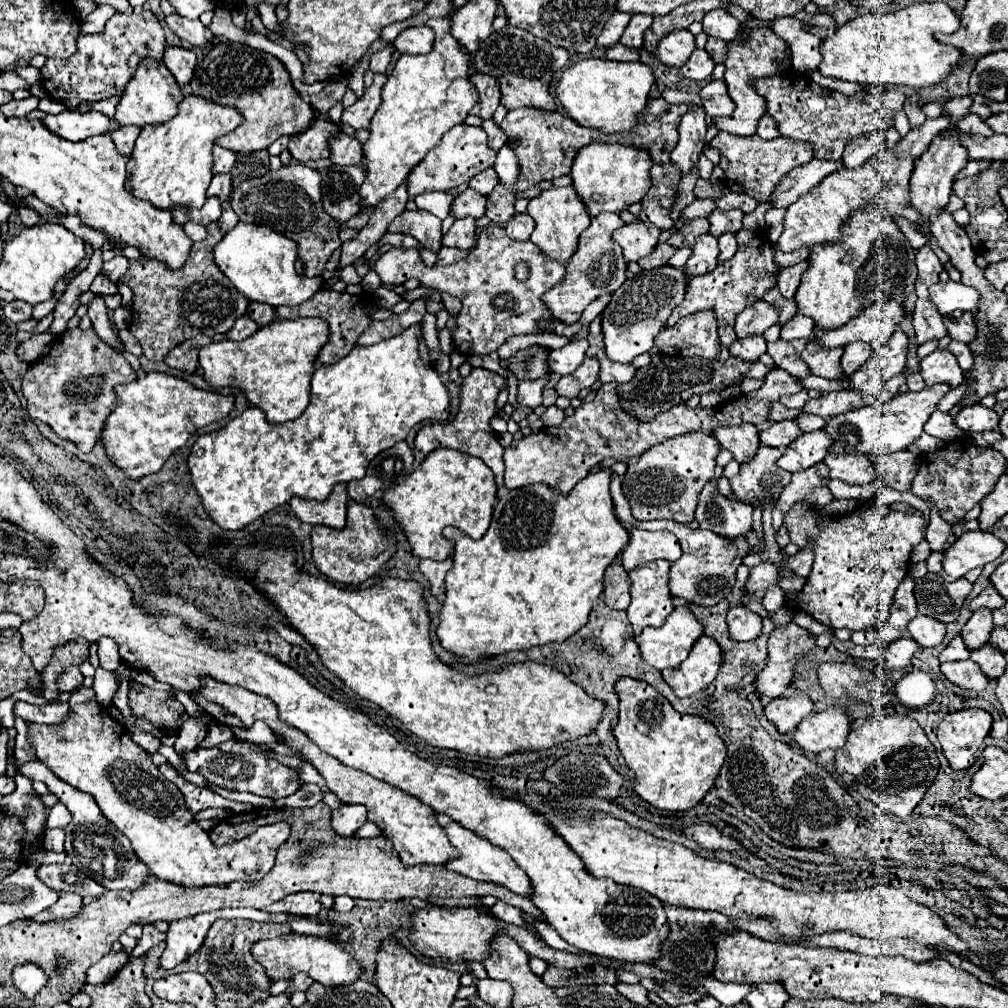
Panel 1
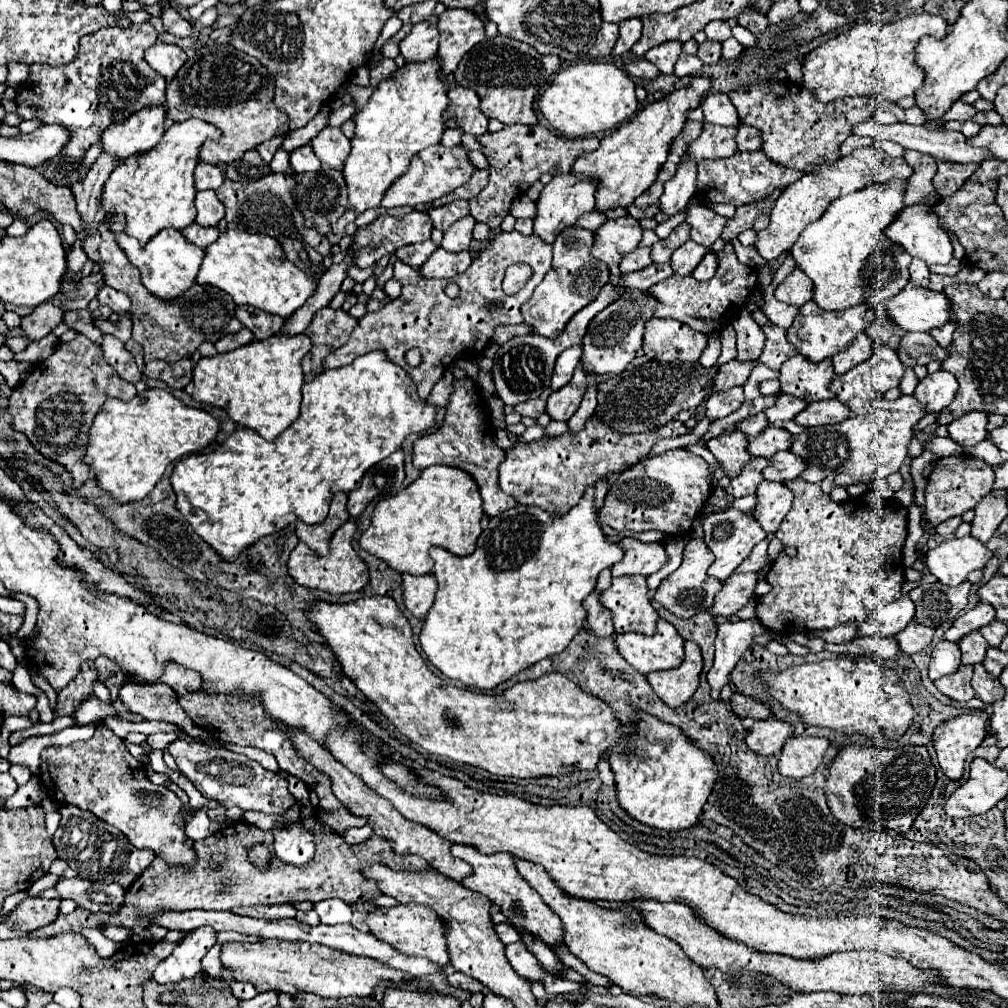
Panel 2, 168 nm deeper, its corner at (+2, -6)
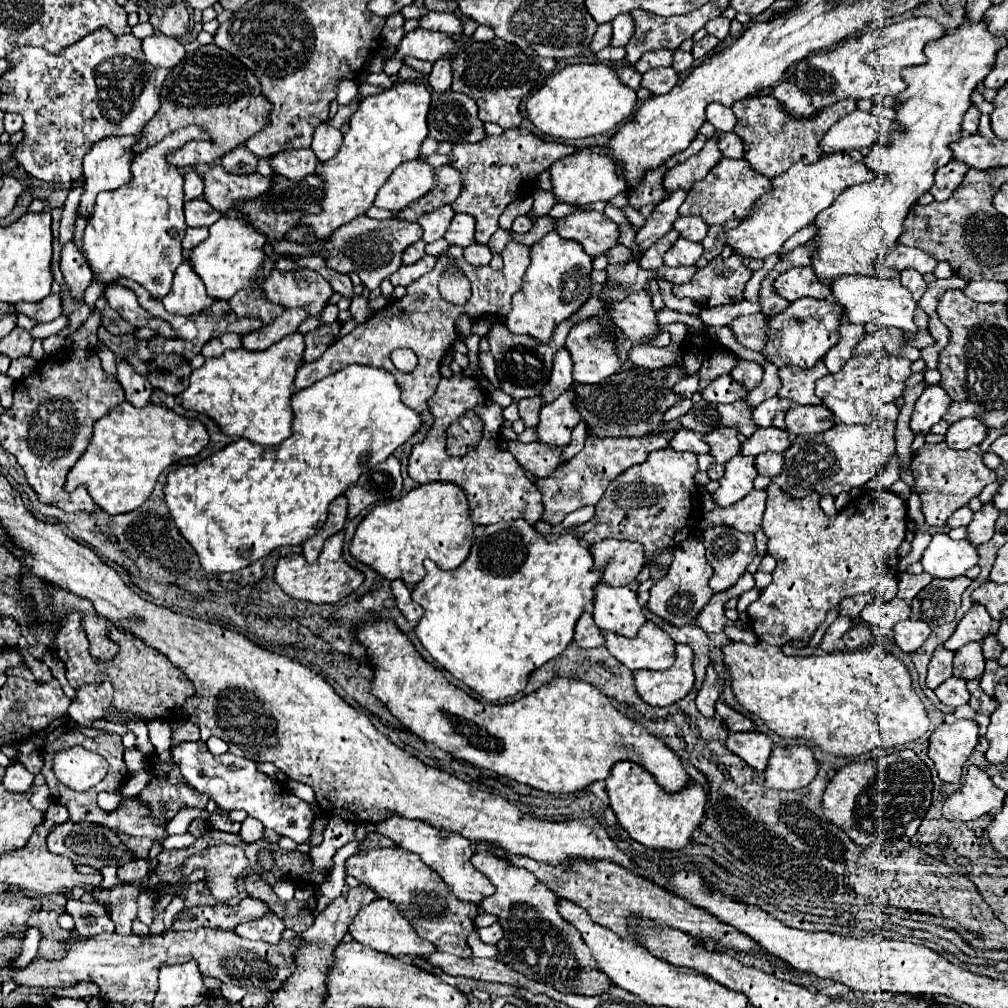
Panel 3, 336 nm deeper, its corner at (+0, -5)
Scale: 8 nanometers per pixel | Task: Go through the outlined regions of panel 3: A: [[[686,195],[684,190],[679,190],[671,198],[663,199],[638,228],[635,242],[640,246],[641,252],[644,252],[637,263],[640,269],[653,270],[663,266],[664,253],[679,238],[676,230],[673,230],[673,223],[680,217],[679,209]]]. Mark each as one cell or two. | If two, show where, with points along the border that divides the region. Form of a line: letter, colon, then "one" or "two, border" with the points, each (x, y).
A: two, border (672, 230), (670, 229), (644, 252)

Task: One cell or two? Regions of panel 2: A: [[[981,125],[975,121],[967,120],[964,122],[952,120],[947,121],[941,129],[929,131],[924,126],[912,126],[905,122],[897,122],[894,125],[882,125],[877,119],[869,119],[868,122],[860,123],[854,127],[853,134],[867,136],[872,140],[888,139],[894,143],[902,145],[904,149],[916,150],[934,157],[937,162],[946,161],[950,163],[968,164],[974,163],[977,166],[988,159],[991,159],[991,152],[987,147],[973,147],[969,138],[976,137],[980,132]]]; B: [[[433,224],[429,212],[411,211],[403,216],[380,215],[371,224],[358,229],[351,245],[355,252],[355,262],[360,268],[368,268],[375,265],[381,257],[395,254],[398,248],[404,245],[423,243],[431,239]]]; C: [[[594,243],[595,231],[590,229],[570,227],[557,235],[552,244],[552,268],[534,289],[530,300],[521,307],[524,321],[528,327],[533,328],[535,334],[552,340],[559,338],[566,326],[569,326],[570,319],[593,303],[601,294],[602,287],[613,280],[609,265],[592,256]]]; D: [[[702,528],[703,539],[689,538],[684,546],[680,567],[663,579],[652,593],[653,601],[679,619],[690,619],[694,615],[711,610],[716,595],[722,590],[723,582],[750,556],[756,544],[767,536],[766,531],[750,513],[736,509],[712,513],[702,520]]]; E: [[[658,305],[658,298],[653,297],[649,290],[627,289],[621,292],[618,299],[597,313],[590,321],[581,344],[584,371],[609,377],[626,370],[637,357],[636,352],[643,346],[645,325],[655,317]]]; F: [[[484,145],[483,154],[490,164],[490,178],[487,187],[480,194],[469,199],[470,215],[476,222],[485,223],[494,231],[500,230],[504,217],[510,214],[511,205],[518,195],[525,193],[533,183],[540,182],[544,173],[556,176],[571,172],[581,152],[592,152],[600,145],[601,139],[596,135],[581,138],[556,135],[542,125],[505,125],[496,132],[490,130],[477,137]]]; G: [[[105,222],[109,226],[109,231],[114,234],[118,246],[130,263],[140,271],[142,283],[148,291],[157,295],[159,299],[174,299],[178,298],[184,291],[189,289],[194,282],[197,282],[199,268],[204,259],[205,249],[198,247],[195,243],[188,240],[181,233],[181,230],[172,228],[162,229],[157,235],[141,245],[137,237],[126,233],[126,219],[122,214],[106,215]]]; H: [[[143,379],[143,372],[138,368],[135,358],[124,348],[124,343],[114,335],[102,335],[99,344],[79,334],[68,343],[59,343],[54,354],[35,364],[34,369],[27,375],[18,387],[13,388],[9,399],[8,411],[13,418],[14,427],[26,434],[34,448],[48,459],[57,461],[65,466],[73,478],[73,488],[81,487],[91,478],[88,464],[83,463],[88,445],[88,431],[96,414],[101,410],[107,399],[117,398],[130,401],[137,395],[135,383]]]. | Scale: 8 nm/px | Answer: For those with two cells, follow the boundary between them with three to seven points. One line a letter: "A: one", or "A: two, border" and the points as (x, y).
A: two, border (942, 127), (959, 130), (968, 138)
B: one
C: one
D: two, border (703, 539), (714, 555), (714, 560), (707, 568), (707, 572), (722, 582)
E: one
F: one
G: one
H: two, border (99, 343), (103, 358), (123, 378), (134, 383)

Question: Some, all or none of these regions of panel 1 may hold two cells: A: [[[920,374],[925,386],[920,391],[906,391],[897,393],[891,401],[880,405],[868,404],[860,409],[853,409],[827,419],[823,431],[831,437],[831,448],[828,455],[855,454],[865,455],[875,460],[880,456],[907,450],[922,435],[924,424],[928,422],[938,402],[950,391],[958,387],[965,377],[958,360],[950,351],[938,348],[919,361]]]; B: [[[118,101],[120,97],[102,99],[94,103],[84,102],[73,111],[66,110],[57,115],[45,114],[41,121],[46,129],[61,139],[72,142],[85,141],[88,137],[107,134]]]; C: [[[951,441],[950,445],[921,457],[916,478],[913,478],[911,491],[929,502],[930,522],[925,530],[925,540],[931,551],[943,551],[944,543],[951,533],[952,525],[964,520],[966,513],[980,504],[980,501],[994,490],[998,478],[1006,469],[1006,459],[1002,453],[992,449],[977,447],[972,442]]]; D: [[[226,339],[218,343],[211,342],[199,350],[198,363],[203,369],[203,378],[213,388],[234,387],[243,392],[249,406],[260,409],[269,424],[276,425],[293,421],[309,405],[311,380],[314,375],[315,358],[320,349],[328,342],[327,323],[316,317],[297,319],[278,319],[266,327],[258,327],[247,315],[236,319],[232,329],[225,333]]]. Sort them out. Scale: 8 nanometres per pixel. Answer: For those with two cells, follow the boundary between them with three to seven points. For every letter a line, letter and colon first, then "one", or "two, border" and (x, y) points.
A: two, border (925, 386), (945, 382), (951, 387)
B: two, border (73, 111), (98, 110), (110, 119)
C: two, border (929, 503), (948, 523), (952, 524)
D: two, border (258, 327), (252, 334), (242, 340), (226, 339)

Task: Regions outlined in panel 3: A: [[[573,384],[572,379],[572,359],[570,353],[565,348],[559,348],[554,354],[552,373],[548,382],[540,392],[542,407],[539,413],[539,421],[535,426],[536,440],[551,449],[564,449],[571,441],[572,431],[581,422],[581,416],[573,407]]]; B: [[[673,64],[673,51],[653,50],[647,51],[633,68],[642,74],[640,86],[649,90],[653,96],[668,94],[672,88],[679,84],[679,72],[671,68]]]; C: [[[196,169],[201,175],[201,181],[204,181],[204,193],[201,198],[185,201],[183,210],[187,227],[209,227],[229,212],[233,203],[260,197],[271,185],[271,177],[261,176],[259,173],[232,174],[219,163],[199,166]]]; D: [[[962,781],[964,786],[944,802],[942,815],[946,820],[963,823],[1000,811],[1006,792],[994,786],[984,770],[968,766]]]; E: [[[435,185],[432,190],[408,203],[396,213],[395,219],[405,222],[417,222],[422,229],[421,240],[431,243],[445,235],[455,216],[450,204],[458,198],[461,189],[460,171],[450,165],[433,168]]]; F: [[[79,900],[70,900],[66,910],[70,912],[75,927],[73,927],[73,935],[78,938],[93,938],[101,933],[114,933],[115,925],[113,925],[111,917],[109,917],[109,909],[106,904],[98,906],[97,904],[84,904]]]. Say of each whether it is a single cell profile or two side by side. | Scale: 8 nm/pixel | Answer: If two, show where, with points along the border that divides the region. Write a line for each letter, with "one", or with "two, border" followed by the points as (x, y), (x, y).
A: two, border (570, 389), (566, 389), (558, 397), (542, 407)
B: two, border (670, 67), (660, 66), (650, 69), (642, 75)
C: two, border (202, 196), (209, 205), (224, 213)
D: one
E: two, border (449, 205), (440, 205), (424, 213), (417, 221)
F: one

